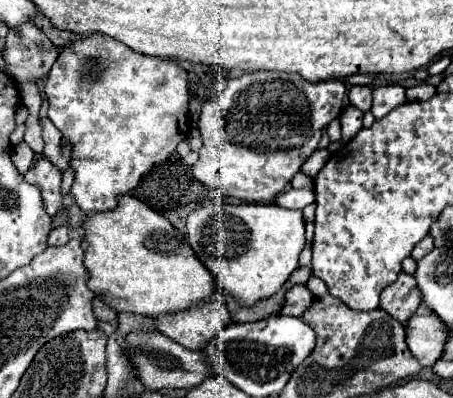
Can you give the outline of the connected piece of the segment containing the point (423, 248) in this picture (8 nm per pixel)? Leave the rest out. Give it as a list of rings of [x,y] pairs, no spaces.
[[[425,236],[421,242],[417,242],[417,246],[413,248],[413,252],[411,252],[411,256],[415,258],[415,260],[421,260],[425,254],[429,254],[433,250],[433,238],[431,236]]]

